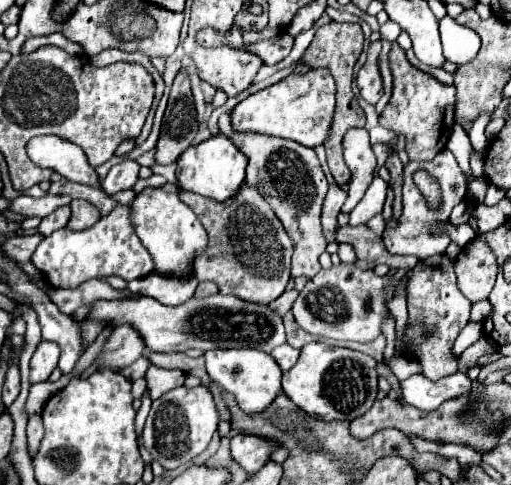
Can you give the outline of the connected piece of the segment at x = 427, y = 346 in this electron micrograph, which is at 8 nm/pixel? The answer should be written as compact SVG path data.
M433 256L419 260L413 268L413 278L409 280L409 328L407 344L423 366L423 374L429 380L439 380L457 372L457 358L451 352L455 338L461 328L469 322L471 302L457 290L457 280L453 272L453 262L449 256Z

